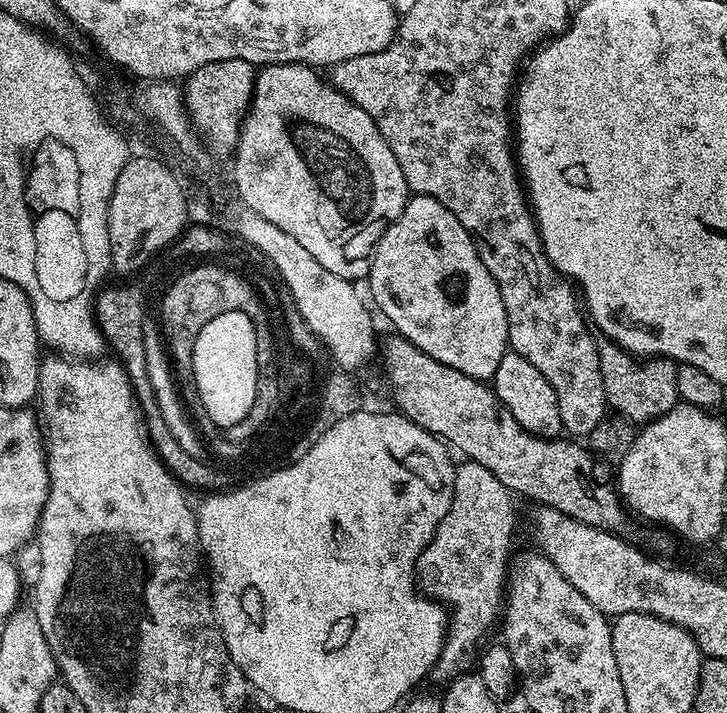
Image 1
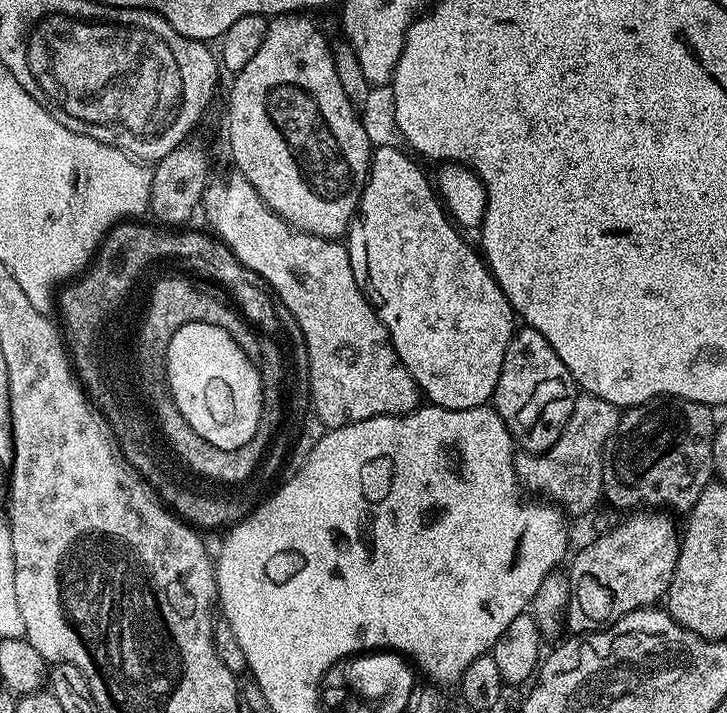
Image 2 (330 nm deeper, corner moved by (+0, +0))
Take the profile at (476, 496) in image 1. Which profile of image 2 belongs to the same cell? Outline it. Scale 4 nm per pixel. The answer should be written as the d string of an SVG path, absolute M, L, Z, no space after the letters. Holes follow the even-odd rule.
M577 395L564 433L558 438L558 442L554 442L554 446L550 446L550 450L517 451L516 474L521 485L529 493L558 502L569 517L587 517L601 503L604 495L604 454L608 441L617 435L621 415L621 409L602 398Z

